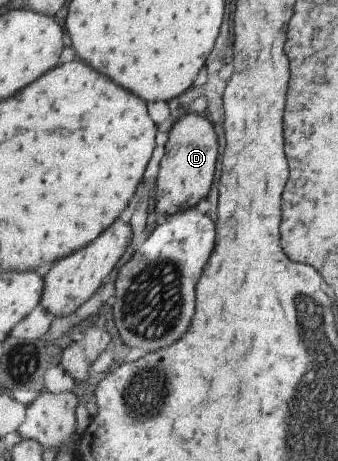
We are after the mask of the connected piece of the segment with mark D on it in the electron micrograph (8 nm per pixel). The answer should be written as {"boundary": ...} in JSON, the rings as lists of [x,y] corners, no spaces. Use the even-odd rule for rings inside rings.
{"boundary":[[[188,112],[178,121],[170,132],[166,155],[161,161],[159,176],[153,187],[157,197],[157,213],[165,218],[177,212],[185,212],[189,210],[189,204],[197,206],[211,194],[217,162],[221,156],[219,142],[219,132],[207,116]]]}

